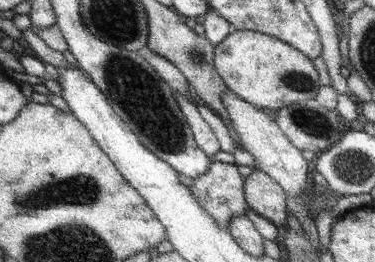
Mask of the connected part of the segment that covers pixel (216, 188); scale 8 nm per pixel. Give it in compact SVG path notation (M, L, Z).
M213 161L204 175L193 179L191 190L213 221L228 230L233 216L248 209L244 180L236 163Z

